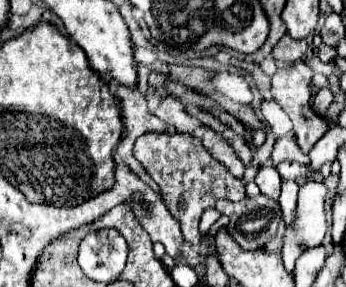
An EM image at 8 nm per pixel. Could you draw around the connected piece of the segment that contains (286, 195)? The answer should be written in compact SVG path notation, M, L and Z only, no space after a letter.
M283 180L279 204L281 204L281 210L283 210L283 218L287 218L287 220L285 220L285 226L291 226L293 220L295 220L297 192L299 192L299 186L297 186L295 180Z

